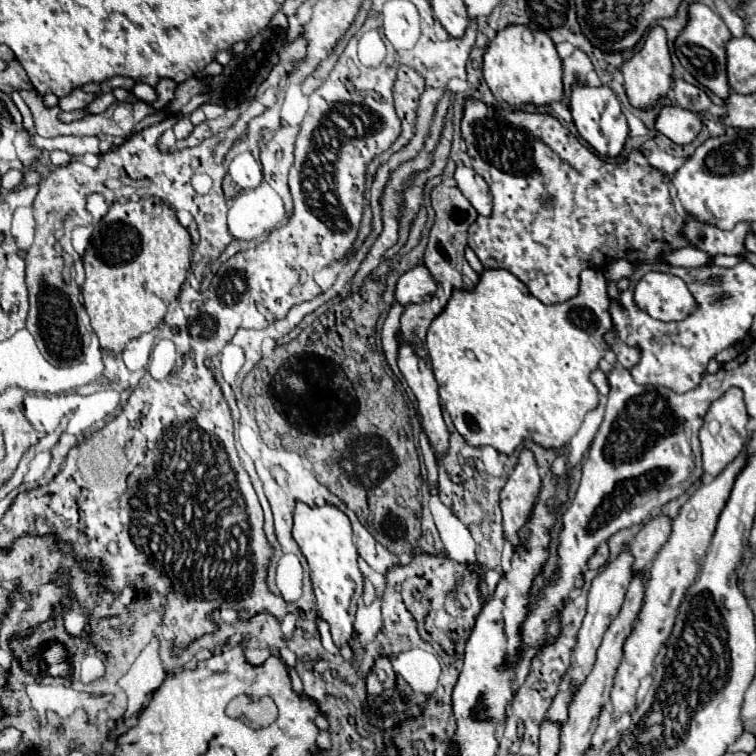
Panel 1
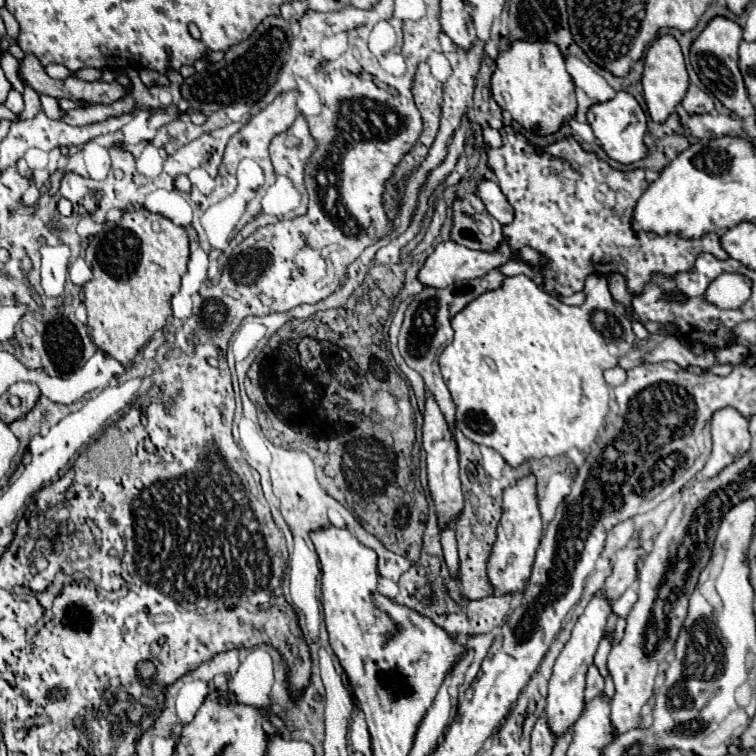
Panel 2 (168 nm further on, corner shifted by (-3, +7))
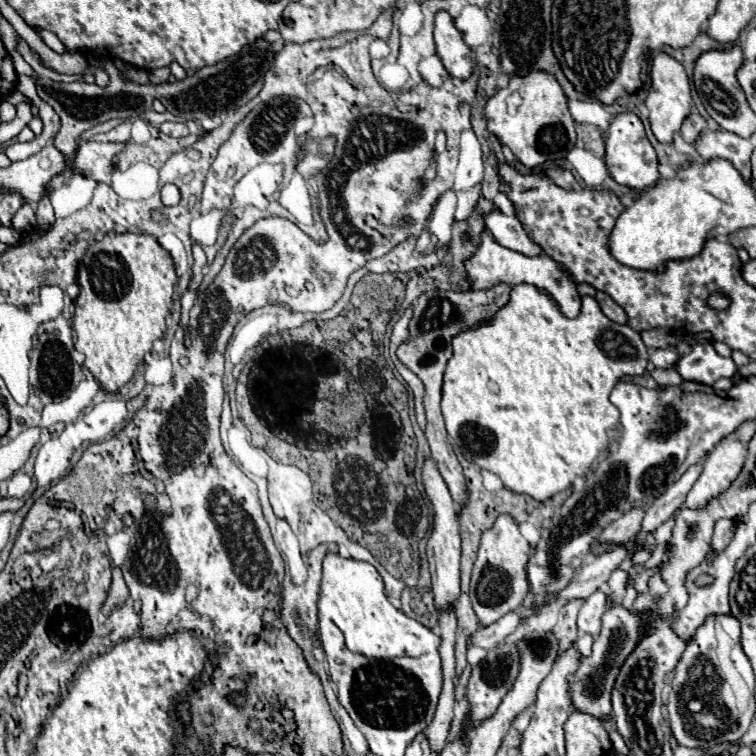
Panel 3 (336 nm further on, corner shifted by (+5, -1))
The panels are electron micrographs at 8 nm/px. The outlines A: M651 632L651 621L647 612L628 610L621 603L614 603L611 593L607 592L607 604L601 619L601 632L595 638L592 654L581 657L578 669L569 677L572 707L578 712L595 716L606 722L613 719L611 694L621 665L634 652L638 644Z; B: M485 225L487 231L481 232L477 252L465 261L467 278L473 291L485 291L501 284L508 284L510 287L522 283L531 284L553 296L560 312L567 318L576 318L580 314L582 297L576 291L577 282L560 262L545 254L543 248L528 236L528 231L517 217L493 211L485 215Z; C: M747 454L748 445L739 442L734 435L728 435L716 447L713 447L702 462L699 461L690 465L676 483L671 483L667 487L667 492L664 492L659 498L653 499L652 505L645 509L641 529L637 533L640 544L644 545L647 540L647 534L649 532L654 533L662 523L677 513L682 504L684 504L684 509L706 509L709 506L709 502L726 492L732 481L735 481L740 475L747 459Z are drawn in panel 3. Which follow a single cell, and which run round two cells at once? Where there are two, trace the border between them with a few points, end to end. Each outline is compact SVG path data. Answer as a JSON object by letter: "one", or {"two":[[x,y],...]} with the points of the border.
{"A":"one","B":{"two":[[487,231],[501,245],[514,251],[531,256],[544,254]]},"C":{"two":[[702,462],[700,473],[689,489],[683,501],[684,503]]}}

